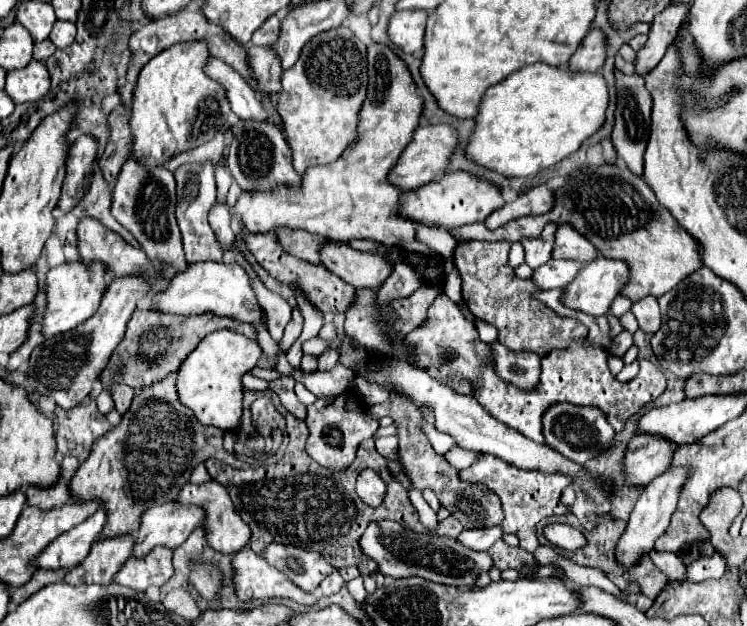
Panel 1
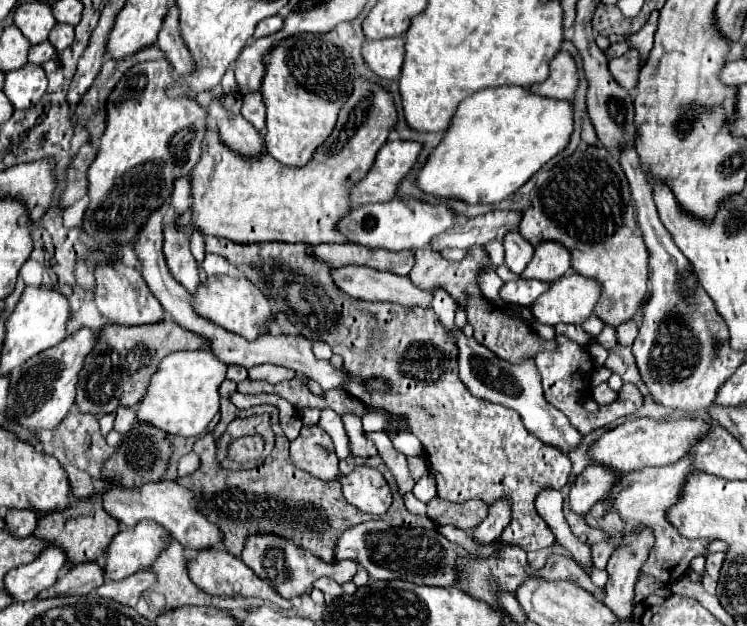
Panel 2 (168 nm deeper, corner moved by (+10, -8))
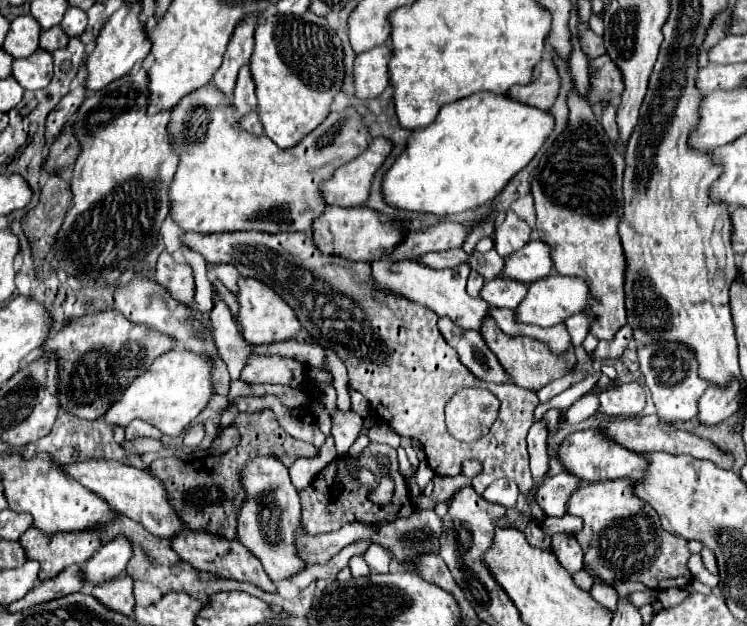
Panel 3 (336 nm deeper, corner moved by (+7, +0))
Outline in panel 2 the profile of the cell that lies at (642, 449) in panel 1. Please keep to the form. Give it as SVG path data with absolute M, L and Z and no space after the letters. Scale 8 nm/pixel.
M587 466L571 484L569 504L577 514L585 514L589 506L609 498L609 490L619 482L621 474L613 474L613 470L605 470L605 466Z

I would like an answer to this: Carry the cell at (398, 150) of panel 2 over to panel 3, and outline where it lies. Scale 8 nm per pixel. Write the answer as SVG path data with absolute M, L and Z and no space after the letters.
M372 138L368 148L358 158L340 166L332 178L322 182L320 192L328 206L362 206L368 198L374 172L390 154L392 144L386 138Z

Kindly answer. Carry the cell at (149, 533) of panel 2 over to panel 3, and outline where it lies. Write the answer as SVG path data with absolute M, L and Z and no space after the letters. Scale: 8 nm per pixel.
M118 536L112 542L104 544L88 562L80 566L82 578L94 586L114 580L116 576L124 574L130 556L132 556L130 542L124 536Z

